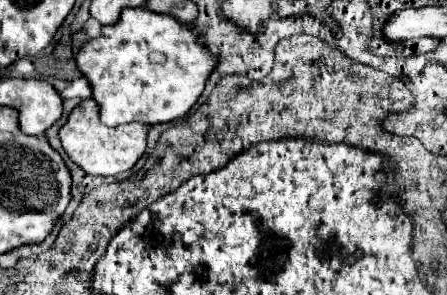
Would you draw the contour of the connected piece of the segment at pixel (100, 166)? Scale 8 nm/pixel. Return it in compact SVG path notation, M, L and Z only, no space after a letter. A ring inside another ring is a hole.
M93 98L83 100L73 108L69 120L59 130L61 144L75 164L79 164L87 174L93 176L117 176L131 170L137 160L145 154L147 148L147 130L145 124L125 124L121 128L109 128L99 120L99 106Z

